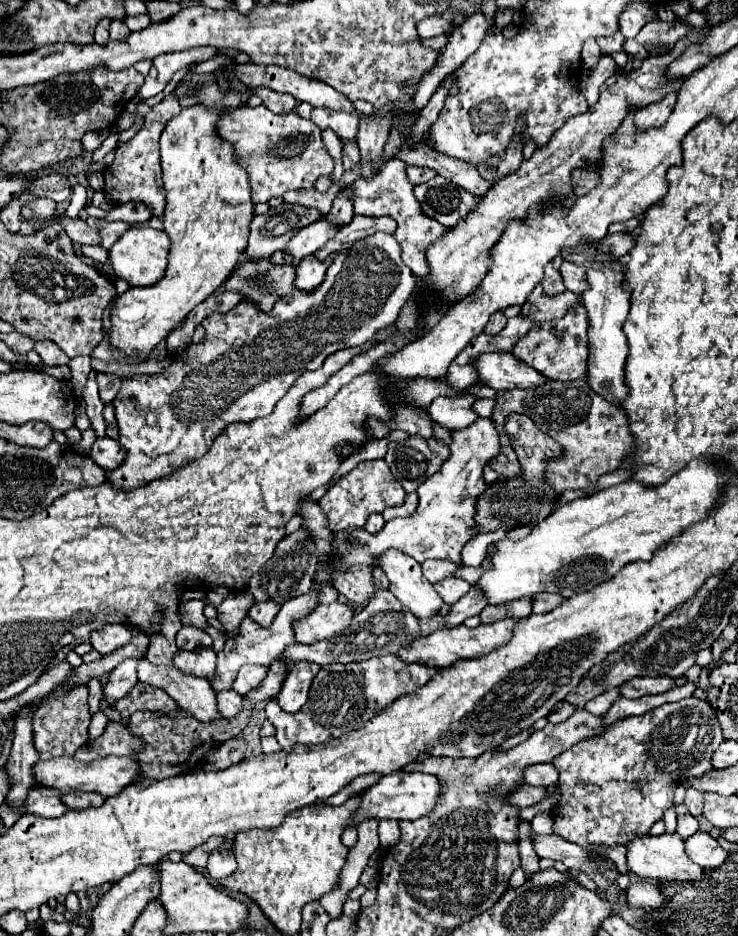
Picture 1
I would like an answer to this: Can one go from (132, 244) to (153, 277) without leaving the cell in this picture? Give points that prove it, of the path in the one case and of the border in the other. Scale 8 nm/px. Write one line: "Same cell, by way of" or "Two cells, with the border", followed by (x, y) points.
Same cell, by way of (145, 261)

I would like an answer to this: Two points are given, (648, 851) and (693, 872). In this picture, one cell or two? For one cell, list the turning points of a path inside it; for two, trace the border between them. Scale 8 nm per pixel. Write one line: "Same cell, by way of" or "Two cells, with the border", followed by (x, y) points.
Same cell, by way of (649, 853), (682, 866)

